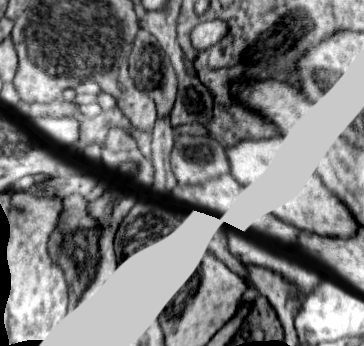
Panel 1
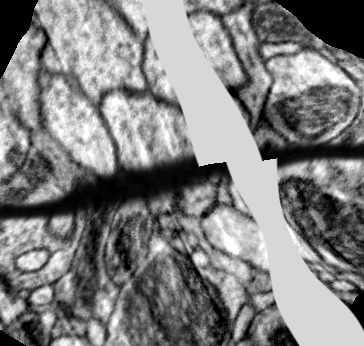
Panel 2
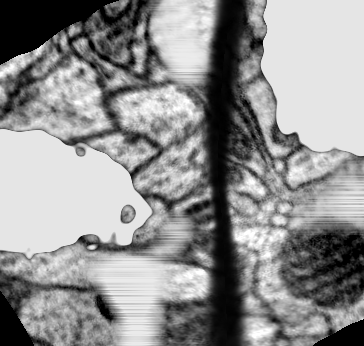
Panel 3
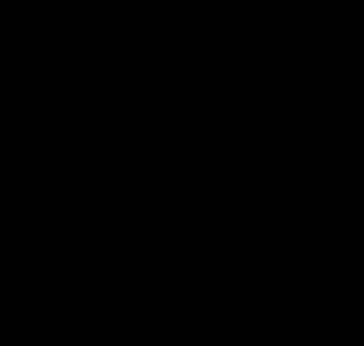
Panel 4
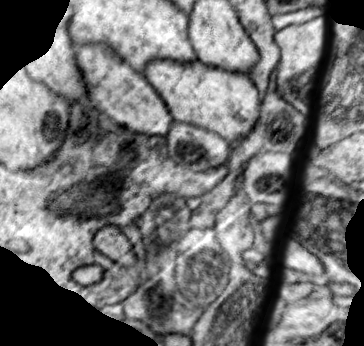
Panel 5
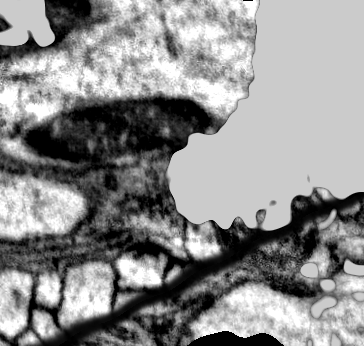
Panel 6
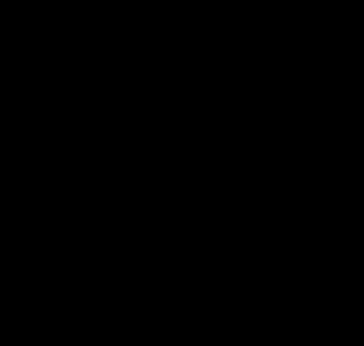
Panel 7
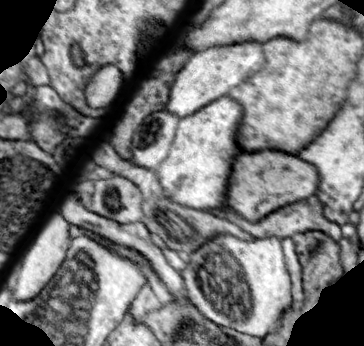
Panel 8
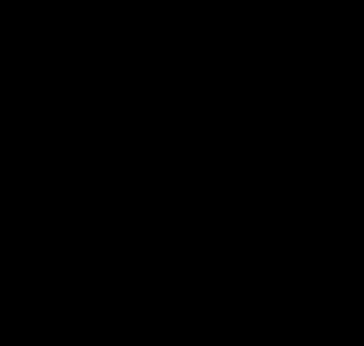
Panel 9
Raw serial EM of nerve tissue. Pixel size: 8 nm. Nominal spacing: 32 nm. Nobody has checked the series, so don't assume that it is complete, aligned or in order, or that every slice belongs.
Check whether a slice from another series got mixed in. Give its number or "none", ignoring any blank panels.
6

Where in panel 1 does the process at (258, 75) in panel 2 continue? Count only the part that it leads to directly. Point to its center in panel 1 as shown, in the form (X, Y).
(283, 300)

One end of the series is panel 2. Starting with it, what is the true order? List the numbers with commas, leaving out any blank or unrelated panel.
2, 5, 8, 1, 3

